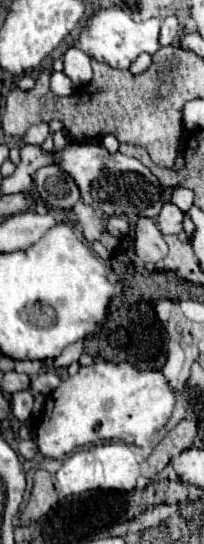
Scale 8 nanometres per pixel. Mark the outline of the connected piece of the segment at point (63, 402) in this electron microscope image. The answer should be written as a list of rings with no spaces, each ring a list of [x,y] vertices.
[[[97,361],[87,367],[79,367],[77,375],[63,381],[45,401],[45,413],[43,419],[35,431],[35,441],[39,445],[39,451],[45,457],[51,459],[63,459],[71,451],[75,451],[81,445],[95,443],[97,439],[119,439],[137,447],[145,447],[151,443],[153,435],[165,427],[175,407],[175,391],[167,383],[165,375],[157,369],[141,371],[129,363],[109,363],[109,361]]]

